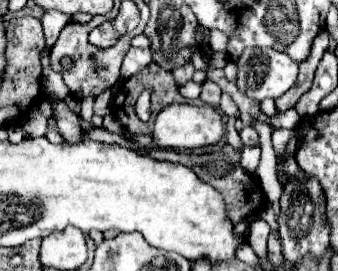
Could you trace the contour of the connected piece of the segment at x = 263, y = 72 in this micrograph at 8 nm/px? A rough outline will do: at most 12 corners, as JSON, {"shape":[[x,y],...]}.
{"shape":[[272,48],[236,60],[238,90],[258,102],[292,88],[298,64]]}

